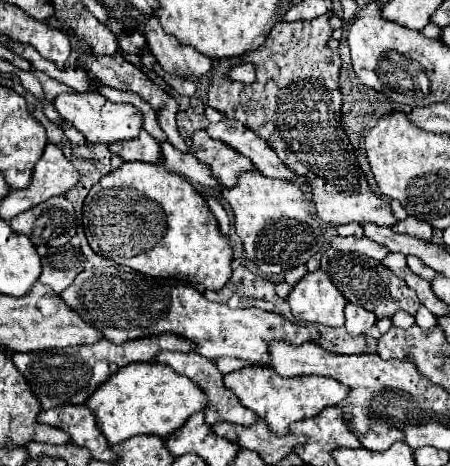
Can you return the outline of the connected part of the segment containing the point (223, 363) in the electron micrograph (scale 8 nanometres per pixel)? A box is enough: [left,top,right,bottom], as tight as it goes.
[217,358,253,374]

